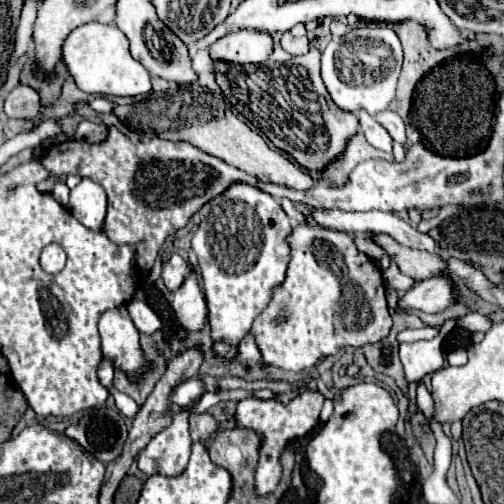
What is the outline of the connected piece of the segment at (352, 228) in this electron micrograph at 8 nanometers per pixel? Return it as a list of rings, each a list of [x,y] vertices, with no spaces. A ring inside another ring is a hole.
[[[313,210],[311,216],[317,224],[339,230],[339,232],[349,232],[349,234],[387,234],[399,244],[409,244],[411,248],[435,250],[435,240],[429,234],[423,234],[415,228],[411,228],[403,218],[389,214],[389,212],[343,212],[343,210]]]

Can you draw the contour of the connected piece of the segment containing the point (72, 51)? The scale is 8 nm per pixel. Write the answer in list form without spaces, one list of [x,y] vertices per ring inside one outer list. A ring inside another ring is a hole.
[[[87,22],[75,28],[63,44],[63,60],[83,92],[103,96],[139,96],[151,92],[149,72],[133,60],[125,34],[113,24]]]

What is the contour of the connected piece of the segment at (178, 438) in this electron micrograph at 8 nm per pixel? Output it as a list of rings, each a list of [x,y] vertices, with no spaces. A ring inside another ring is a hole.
[[[193,406],[175,414],[169,428],[159,432],[139,454],[137,466],[143,474],[163,474],[163,476],[179,476],[189,462],[191,456],[191,438],[189,438],[189,410]]]

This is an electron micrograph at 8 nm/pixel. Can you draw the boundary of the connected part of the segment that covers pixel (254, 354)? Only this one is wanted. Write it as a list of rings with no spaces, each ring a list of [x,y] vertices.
[[[247,334],[239,344],[239,364],[263,364],[253,334]]]

